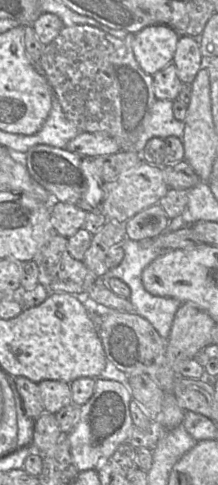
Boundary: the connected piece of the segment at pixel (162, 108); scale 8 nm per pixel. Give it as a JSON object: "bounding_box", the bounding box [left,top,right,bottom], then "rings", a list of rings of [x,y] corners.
{"bounding_box":[134,99,185,155],"rings":[[[157,99],[151,110],[147,126],[134,145],[134,151],[141,155],[147,142],[159,137],[165,139],[175,136],[183,139],[185,123],[177,120],[173,115],[173,101]]]}

